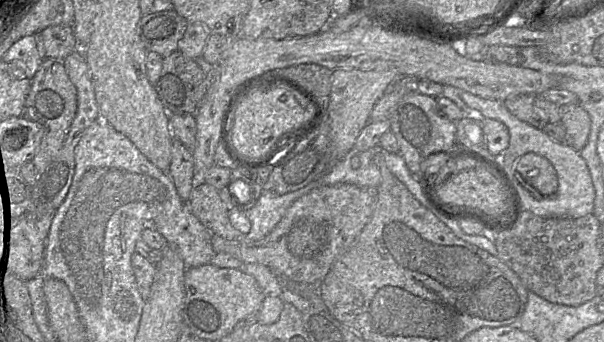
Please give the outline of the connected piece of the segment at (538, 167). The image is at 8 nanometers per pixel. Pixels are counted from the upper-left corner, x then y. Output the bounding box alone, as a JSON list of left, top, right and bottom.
[516,153,558,196]

